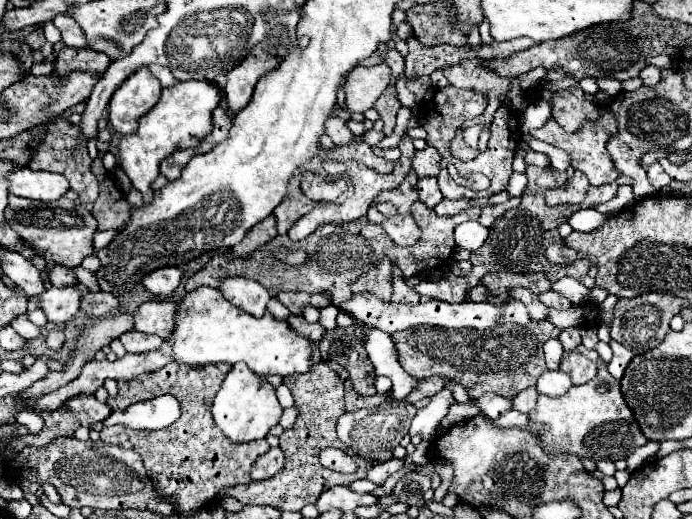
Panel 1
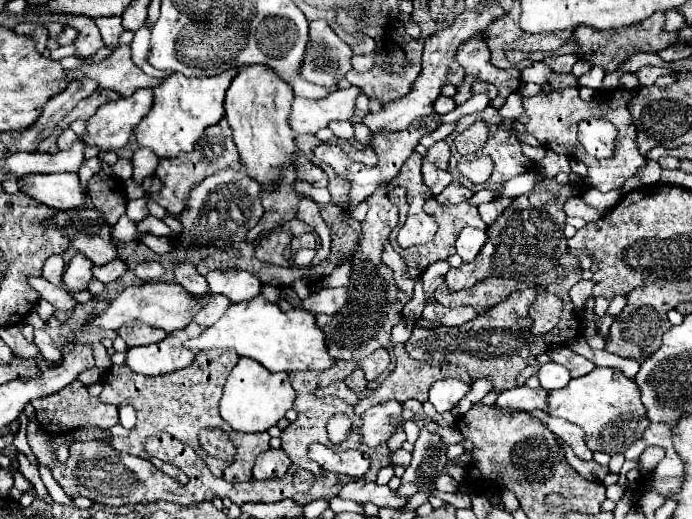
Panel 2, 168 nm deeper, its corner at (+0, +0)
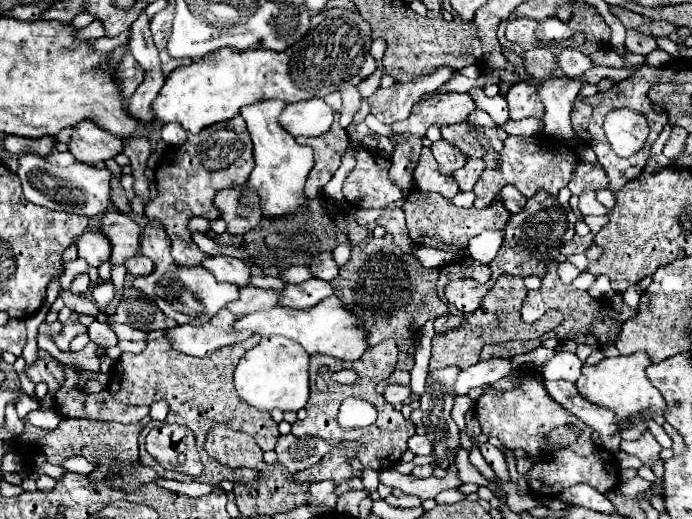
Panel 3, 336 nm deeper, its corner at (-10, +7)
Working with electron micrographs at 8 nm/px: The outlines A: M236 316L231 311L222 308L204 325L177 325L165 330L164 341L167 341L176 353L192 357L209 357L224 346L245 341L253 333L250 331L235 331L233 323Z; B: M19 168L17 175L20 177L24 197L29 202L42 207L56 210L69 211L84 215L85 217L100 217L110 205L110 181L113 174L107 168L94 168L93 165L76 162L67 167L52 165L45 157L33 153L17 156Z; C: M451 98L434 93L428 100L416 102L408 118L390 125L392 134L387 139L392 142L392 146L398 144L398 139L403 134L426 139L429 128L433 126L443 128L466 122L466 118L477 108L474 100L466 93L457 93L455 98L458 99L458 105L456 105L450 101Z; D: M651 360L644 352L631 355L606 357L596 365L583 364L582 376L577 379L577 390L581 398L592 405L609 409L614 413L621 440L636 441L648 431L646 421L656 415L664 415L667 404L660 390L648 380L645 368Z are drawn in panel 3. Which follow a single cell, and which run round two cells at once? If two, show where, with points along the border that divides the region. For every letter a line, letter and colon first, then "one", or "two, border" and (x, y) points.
A: one
B: one
C: one
D: one

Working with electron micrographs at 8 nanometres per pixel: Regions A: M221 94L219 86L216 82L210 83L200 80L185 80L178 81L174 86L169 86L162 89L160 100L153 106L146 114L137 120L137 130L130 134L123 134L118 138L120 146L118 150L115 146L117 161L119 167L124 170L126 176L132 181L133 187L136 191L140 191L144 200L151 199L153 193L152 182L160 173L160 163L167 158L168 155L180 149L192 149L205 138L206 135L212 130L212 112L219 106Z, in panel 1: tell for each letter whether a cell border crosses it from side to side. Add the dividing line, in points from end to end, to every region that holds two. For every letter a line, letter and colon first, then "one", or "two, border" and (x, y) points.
A: one

